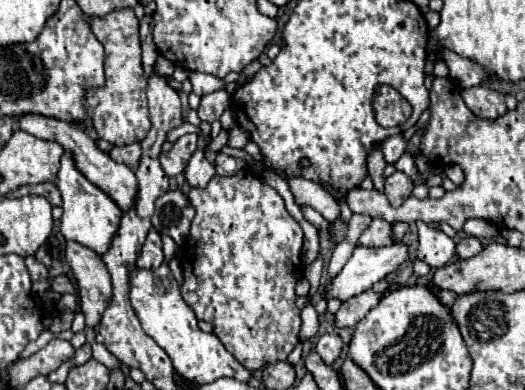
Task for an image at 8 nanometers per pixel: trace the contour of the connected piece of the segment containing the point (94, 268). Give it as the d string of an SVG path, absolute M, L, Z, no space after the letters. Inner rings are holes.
M67 242L67 262L75 276L79 308L87 326L97 326L111 304L111 276L101 256L79 242Z

